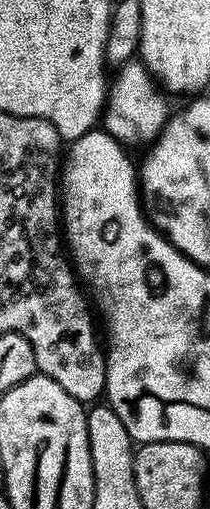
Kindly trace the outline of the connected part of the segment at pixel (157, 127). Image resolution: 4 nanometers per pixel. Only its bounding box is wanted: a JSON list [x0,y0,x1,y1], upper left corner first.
[100,61,172,149]

